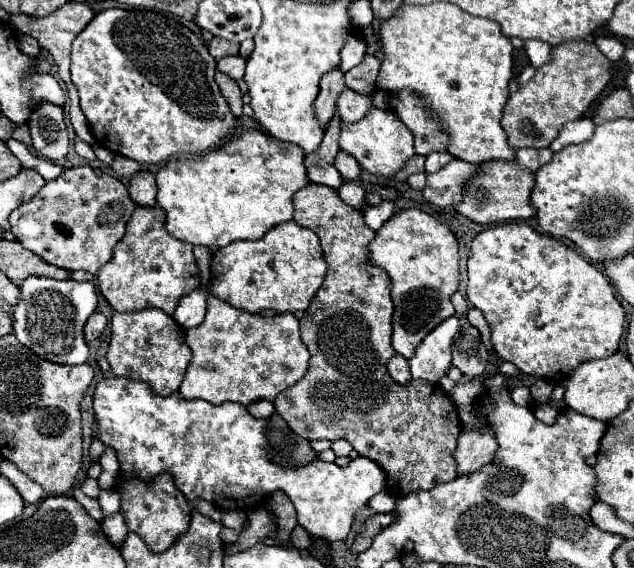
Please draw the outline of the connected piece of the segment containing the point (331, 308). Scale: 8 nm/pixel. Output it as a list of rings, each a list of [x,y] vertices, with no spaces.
[[[308,183],[294,193],[292,203],[294,221],[318,235],[328,269],[320,291],[314,295],[306,315],[300,319],[300,335],[312,355],[308,373],[274,399],[276,413],[296,435],[304,439],[346,439],[360,455],[376,461],[386,471],[388,491],[394,497],[402,497],[420,489],[432,489],[438,483],[456,479],[458,473],[452,451],[456,449],[456,439],[462,431],[456,405],[448,399],[440,385],[424,383],[420,379],[412,379],[410,385],[400,385],[388,375],[386,369],[388,359],[396,355],[390,343],[394,308],[390,299],[388,275],[368,263],[366,247],[374,231],[364,223],[364,217],[358,209],[346,205],[336,195],[336,191],[326,185]]]

